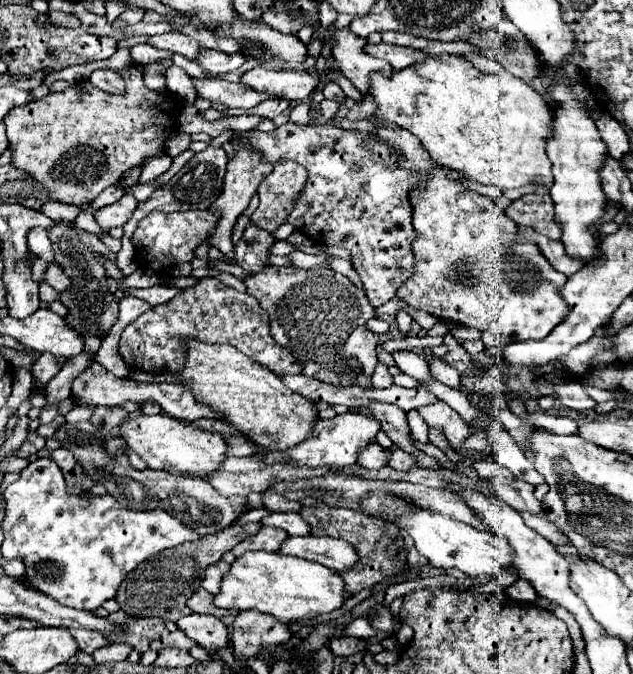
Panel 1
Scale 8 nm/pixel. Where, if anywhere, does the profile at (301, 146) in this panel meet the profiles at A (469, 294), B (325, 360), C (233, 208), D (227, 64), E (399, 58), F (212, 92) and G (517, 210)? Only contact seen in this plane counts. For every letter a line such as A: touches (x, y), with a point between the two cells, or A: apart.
A: touches (411, 214)
B: touches (368, 300)
C: touches (254, 152)
D: apart
E: apart
F: apart
G: apart

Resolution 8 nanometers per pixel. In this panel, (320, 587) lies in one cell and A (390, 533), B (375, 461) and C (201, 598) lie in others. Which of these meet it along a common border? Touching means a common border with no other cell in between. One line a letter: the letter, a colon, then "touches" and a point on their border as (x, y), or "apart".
A: touches (344, 584)
B: apart
C: touches (223, 607)

